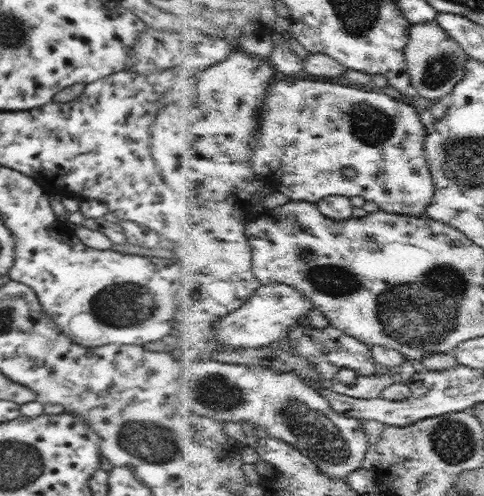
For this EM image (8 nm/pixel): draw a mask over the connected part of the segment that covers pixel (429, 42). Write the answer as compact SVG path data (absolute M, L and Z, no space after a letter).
M438 22L413 24L411 43L407 47L407 61L412 74L413 86L421 96L430 99L440 99L453 94L456 85L464 80L468 73L468 59L466 50L453 38L451 34Z

